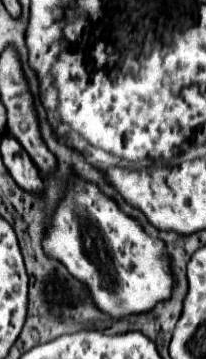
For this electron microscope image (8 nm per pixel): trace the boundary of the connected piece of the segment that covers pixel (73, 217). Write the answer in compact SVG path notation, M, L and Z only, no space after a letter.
M73 180L69 186L67 198L59 204L57 212L53 214L51 226L43 238L43 248L51 258L57 258L61 264L67 266L67 270L87 284L87 288L93 294L93 302L107 314L111 314L113 320L123 318L133 312L147 312L157 302L167 300L171 294L173 278L169 270L169 258L165 254L163 242L147 236L137 220L125 216L119 212L117 204L103 196L97 186Z

